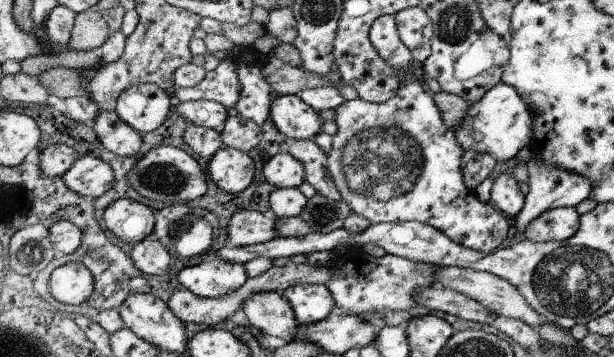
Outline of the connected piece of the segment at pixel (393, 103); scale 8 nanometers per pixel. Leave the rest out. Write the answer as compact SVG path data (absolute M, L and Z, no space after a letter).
M393 16L379 17L371 25L369 38L379 57L391 65L401 85L395 97L389 97L383 103L369 103L358 98L344 102L335 109L337 133L332 136L333 149L327 154L327 171L341 198L353 209L354 214L365 217L371 224L417 221L437 229L450 241L466 249L482 253L497 250L503 241L513 235L513 221L491 205L479 201L476 193L465 185L461 173L463 147L457 143L454 131L443 123L433 95L423 89L422 79L417 79L415 59L399 38Z

